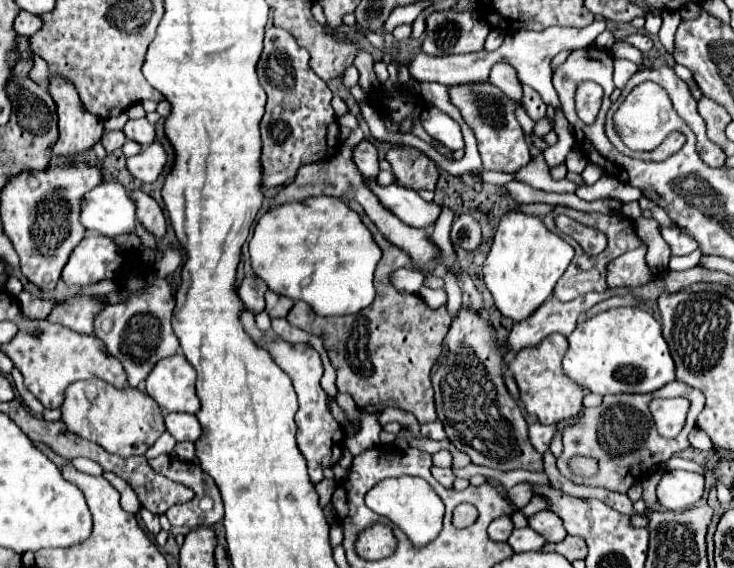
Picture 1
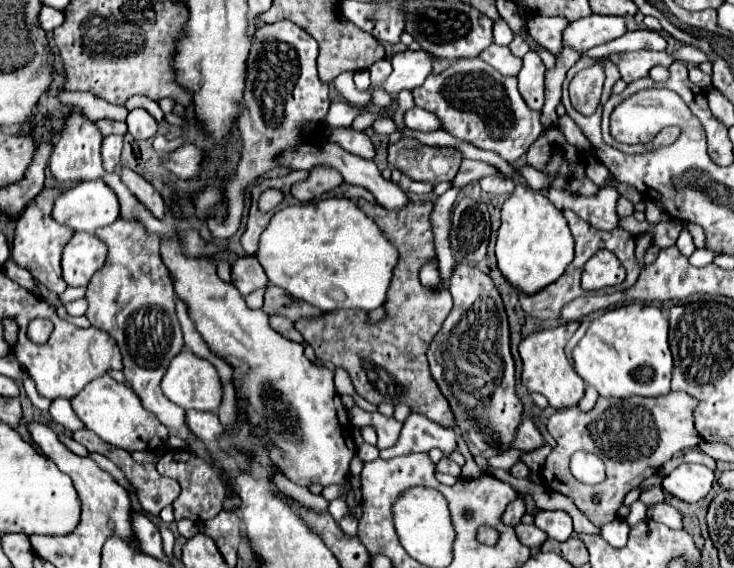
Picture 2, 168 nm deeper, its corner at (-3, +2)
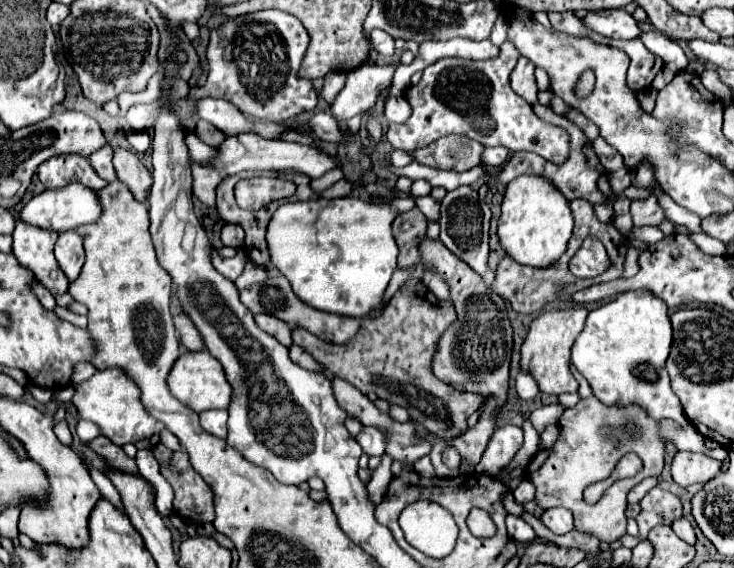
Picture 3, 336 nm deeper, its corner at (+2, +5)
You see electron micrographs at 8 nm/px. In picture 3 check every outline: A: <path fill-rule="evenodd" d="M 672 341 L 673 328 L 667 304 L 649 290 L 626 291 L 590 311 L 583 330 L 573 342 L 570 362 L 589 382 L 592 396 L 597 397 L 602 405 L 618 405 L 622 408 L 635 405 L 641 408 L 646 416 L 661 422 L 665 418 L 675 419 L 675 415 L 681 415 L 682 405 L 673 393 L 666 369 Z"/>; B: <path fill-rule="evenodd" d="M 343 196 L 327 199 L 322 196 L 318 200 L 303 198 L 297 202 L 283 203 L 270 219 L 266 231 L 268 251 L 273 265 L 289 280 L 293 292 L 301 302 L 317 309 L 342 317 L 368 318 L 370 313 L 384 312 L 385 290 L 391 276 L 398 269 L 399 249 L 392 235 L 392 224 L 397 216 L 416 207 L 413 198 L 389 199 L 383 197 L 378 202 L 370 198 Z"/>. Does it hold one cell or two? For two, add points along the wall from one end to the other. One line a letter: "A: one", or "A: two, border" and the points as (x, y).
A: one
B: one

